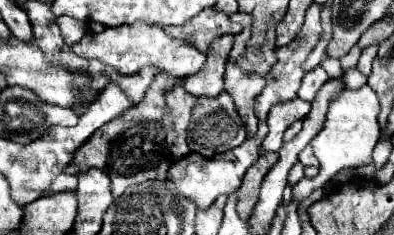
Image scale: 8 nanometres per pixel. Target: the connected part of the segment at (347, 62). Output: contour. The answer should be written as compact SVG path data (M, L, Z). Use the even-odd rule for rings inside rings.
M359 46L351 48L351 52L349 52L347 56L343 56L343 58L341 58L341 66L343 66L343 70L355 68L355 66L357 66L357 62L359 62L359 56L361 56L361 50L359 50Z

